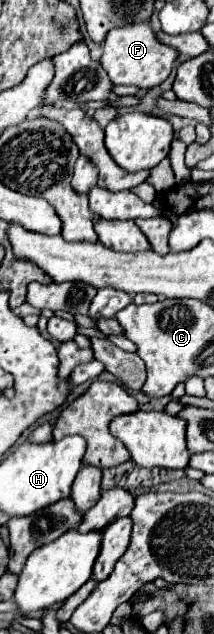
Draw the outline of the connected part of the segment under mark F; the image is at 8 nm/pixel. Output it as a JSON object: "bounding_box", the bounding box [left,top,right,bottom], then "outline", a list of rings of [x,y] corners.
{"bounding_box":[102,21,178,89],"outline":[[[148,21],[144,23],[132,23],[124,27],[116,27],[108,31],[104,43],[102,43],[104,55],[102,55],[102,67],[108,73],[110,81],[114,85],[134,85],[140,89],[152,89],[166,81],[170,75],[174,61],[178,59],[178,51],[160,43],[156,39],[156,33]]]}

